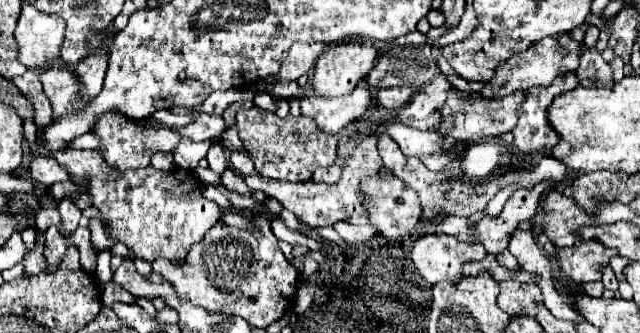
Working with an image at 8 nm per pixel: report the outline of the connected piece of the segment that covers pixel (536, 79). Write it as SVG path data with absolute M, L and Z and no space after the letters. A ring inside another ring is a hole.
M569 34L561 36L549 36L541 40L541 44L535 44L527 52L521 52L521 56L513 56L507 64L497 68L497 76L485 84L483 90L479 90L481 96L509 96L517 90L525 90L531 86L549 84L553 76L561 72L575 72L579 66L579 52L581 44L577 44Z

